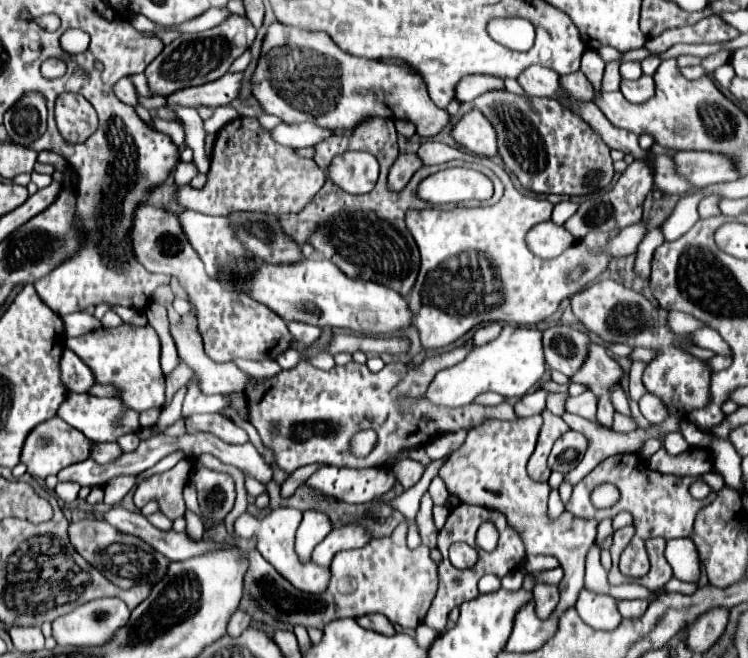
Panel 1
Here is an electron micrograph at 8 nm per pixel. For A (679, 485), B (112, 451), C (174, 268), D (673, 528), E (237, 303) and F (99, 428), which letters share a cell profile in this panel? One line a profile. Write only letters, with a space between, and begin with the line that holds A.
A D
B
C E
F

